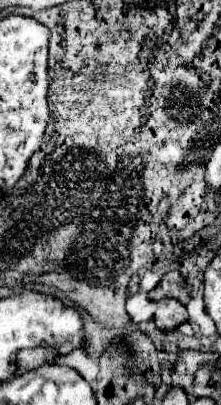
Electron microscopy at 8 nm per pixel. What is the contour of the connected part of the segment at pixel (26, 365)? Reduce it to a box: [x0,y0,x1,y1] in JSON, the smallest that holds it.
[18,346,56,372]

